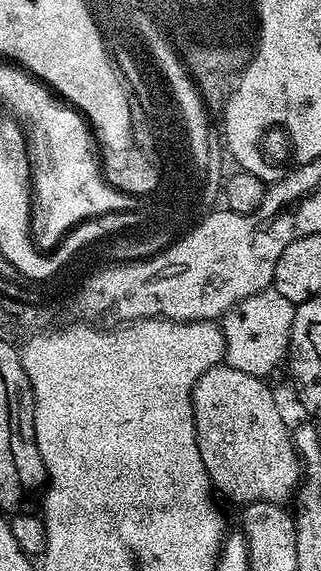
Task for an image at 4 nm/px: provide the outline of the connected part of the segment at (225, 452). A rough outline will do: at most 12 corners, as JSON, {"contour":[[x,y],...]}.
{"contour":[[224,362],[191,391],[201,462],[236,506],[299,487],[264,377]]}

